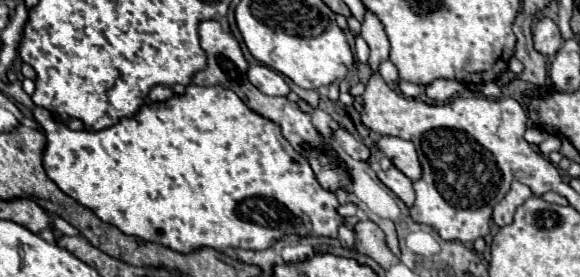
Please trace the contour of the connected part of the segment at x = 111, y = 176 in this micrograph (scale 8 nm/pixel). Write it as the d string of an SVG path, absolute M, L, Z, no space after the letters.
M186 86L184 94L174 94L172 98L168 98L166 102L146 102L134 116L128 116L124 120L120 120L118 124L104 128L100 132L88 132L88 130L72 130L68 128L64 122L58 122L46 108L36 106L34 108L34 120L38 122L38 126L44 130L46 134L46 146L42 152L42 166L48 174L48 178L70 198L74 198L78 204L90 208L100 220L104 220L106 224L116 226L118 230L122 230L128 236L136 236L148 242L156 242L162 246L168 246L176 252L192 252L200 246L208 246L214 250L224 250L224 248L246 248L246 250L264 250L274 246L280 238L288 236L288 234L300 234L300 236L328 236L328 238L336 238L338 236L338 226L342 222L342 216L338 214L338 198L332 190L326 190L320 186L314 170L310 168L310 162L296 152L290 142L284 138L282 130L278 124L274 124L272 120L256 114L254 110L250 110L246 106L246 102L242 102L238 98L236 92L232 92L226 86Z

